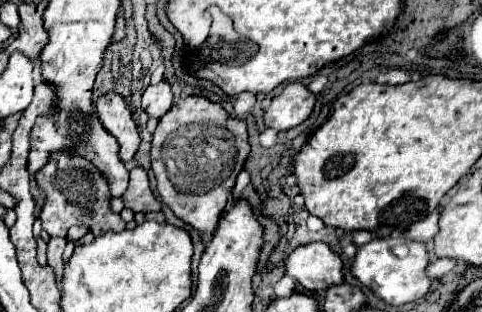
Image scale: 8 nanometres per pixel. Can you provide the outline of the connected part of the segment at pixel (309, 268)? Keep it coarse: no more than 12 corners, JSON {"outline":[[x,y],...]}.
{"outline":[[307,243],[285,273],[307,291],[343,283],[343,263],[327,243]]}

